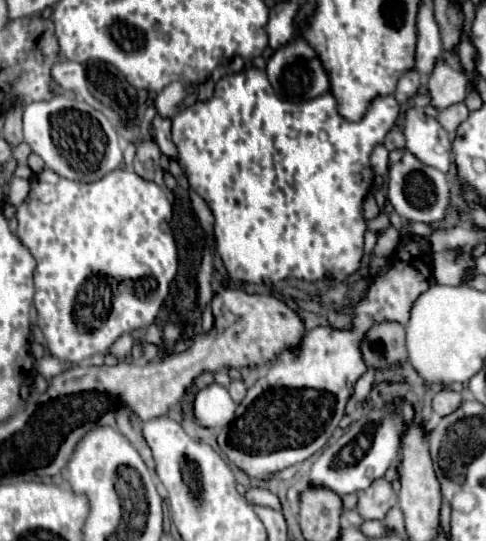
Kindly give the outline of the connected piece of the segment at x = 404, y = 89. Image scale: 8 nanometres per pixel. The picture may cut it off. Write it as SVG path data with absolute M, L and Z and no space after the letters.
M407 69L407 73L403 73L403 77L399 79L399 85L395 89L395 99L399 103L405 103L409 97L413 97L417 93L417 87L421 85L423 77L419 75L417 69Z

